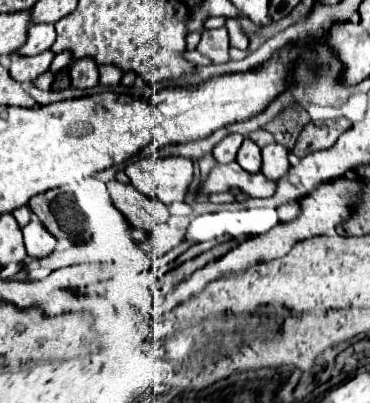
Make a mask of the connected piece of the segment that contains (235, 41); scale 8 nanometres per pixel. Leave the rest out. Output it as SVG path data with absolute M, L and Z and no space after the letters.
M228 18L226 28L228 28L228 32L230 32L230 44L232 44L234 48L246 50L246 48L248 48L248 38L246 38L246 34L240 30L240 26L238 26L232 18Z

